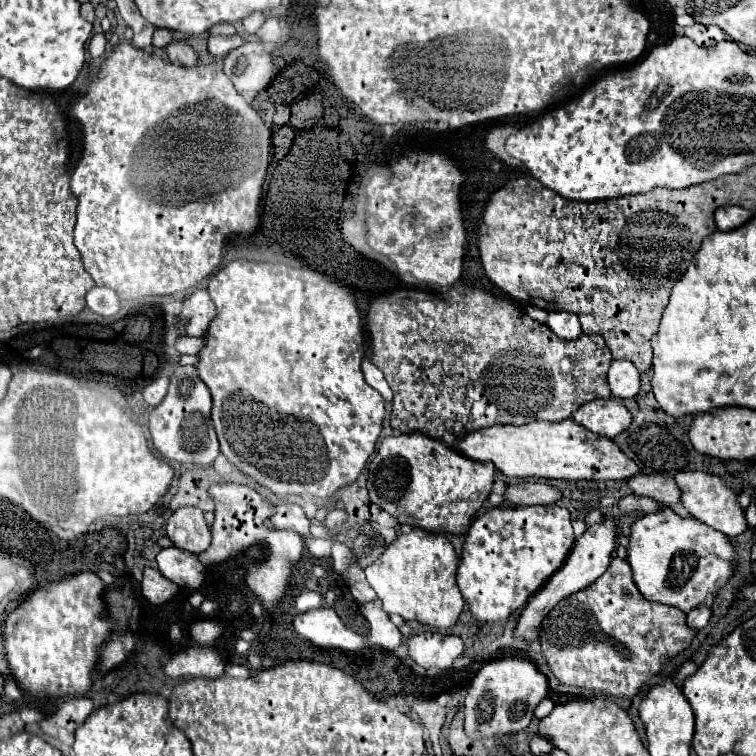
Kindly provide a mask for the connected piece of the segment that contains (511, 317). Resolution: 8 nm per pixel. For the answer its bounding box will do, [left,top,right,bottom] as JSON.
[367,286,613,440]

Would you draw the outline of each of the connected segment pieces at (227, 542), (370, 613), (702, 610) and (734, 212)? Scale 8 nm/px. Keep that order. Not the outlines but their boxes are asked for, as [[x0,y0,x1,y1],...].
[[199,484,275,566],[361,602,403,650],[687,604,713,630],[713,206,753,230]]

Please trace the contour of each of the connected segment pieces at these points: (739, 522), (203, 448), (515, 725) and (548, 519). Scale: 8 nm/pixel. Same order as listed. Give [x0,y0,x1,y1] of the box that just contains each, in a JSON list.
[[675,470,747,536],[149,366,219,466],[465,658,547,738],[457,506,573,622]]

